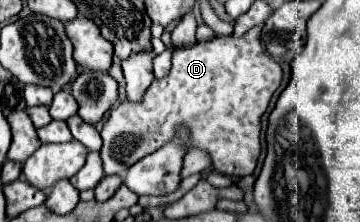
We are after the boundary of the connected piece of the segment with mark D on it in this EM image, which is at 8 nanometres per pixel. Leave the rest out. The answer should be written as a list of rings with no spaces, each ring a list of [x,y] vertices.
[[[256,26],[248,30],[242,38],[238,36],[216,36],[206,42],[196,42],[188,48],[176,48],[172,56],[172,70],[166,78],[154,80],[144,94],[142,102],[122,102],[110,112],[110,118],[104,122],[102,140],[104,146],[100,150],[104,172],[106,174],[124,174],[132,164],[140,158],[152,154],[162,144],[166,144],[180,126],[190,128],[190,146],[202,148],[210,152],[212,166],[226,176],[248,176],[256,168],[256,160],[260,156],[260,116],[266,112],[268,102],[282,80],[282,68],[272,56],[266,56],[258,36],[260,28]]]

